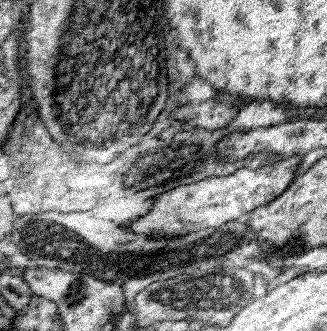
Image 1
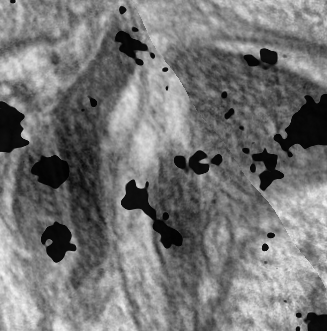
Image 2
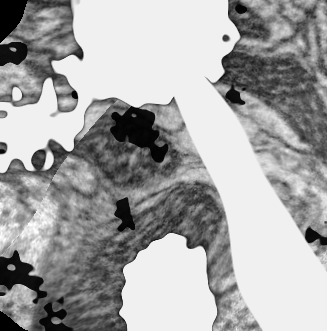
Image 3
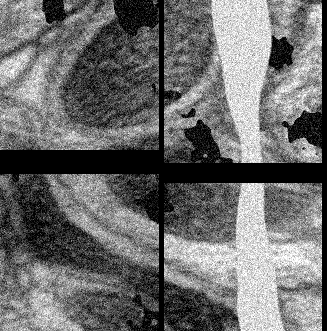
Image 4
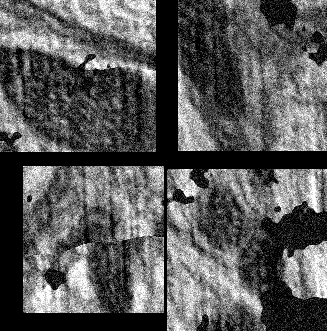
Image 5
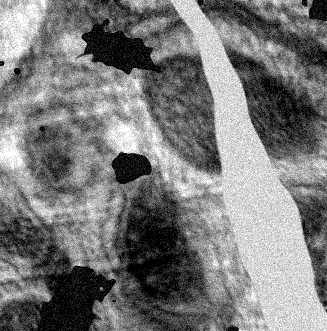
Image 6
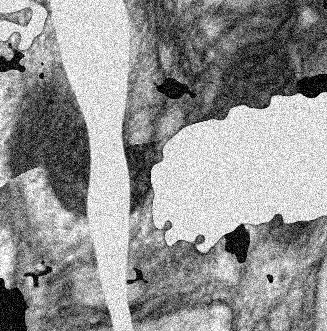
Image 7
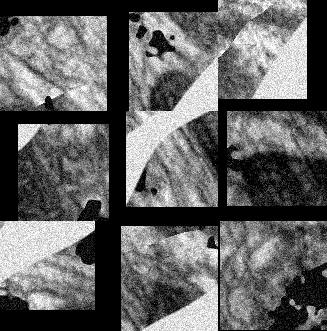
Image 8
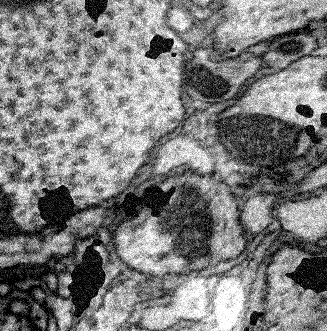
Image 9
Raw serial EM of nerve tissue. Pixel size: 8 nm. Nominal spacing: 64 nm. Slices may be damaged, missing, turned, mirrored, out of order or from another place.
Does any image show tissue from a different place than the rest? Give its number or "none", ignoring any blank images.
9

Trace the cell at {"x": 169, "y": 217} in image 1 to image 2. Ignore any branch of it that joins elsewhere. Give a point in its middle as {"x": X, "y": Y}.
{"x": 142, "y": 266}

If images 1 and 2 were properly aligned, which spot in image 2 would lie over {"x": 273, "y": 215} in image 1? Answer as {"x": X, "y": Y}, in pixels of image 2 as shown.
{"x": 113, "y": 287}

